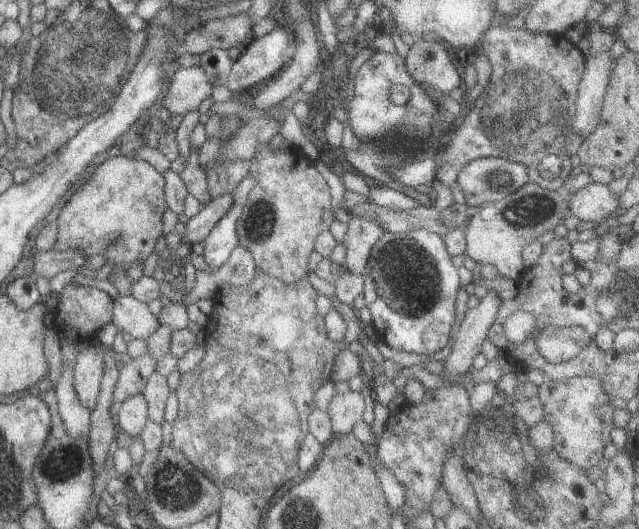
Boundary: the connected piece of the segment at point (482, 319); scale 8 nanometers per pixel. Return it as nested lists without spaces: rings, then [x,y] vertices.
[[[488,290],[479,304],[467,309],[459,328],[453,334],[451,351],[442,360],[442,372],[462,375],[471,370],[472,360],[480,353],[480,346],[495,320],[500,297],[493,290]]]

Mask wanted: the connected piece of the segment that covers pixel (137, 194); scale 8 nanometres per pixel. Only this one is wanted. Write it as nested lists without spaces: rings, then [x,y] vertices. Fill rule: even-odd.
[[[113,152],[89,172],[86,181],[73,192],[56,218],[54,251],[82,250],[86,256],[101,254],[113,260],[107,279],[119,295],[129,295],[128,266],[141,263],[151,252],[157,237],[162,234],[164,178],[150,164]],[[113,274],[113,275],[112,275]]]

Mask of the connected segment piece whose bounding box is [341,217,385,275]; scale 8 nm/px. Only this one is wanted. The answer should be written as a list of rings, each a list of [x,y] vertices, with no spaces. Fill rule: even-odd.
[[[351,217],[347,224],[348,230],[341,243],[346,251],[341,269],[351,274],[362,275],[370,249],[385,231],[370,221],[356,217]]]

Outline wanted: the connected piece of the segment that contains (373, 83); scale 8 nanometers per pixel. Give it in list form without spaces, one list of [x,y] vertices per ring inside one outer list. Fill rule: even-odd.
[[[374,51],[369,60],[365,60],[353,78],[353,96],[347,104],[347,113],[351,132],[358,140],[385,140],[390,133],[417,147],[428,138],[430,125],[434,122],[434,115],[438,112],[436,103],[432,102],[420,86],[415,83],[405,71],[404,60],[396,53]],[[401,85],[409,89],[410,97],[402,106],[395,106],[389,102],[390,88]]]

